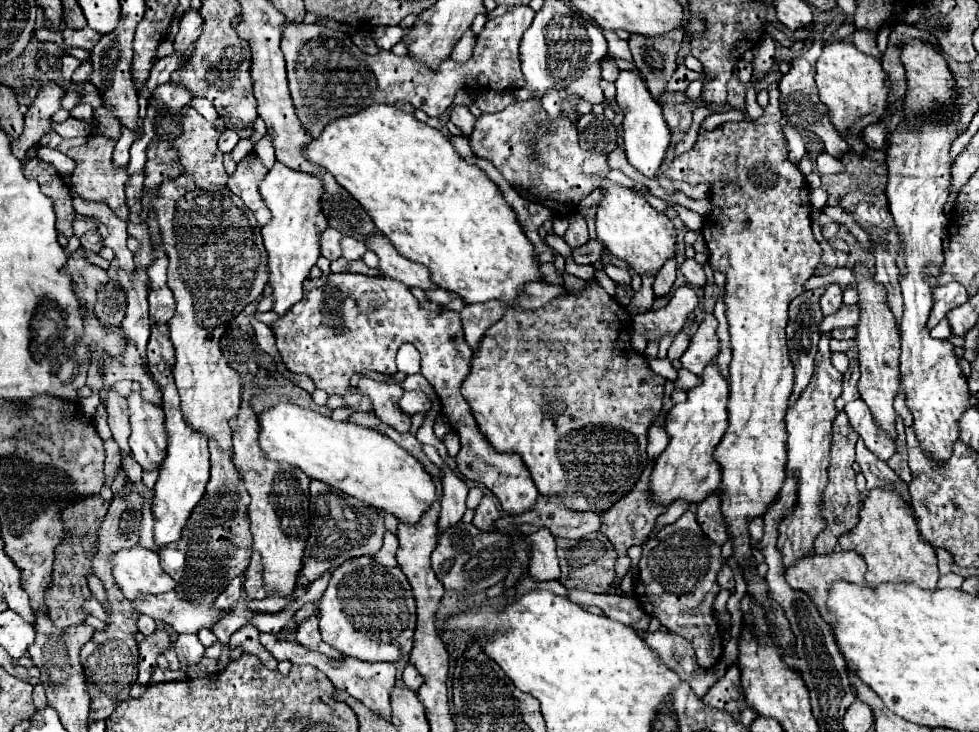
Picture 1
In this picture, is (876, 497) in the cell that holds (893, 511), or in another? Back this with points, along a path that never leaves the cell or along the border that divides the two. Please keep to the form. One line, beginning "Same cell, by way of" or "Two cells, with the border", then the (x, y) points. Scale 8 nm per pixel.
Same cell, by way of (892, 506)

